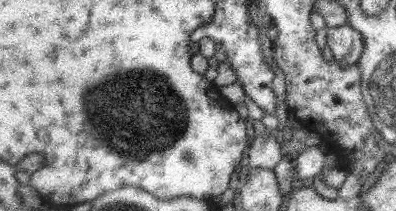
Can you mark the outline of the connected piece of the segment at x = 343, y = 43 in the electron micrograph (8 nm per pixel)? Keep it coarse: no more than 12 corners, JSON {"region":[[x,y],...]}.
{"region":[[350,25],[324,28],[335,63],[355,64],[364,50]]}

